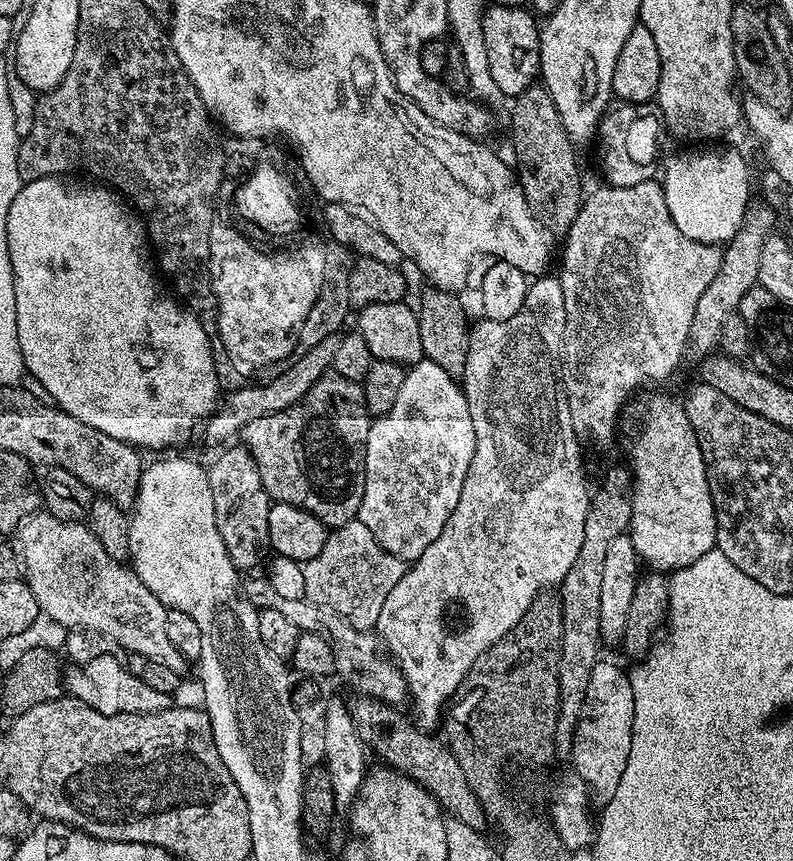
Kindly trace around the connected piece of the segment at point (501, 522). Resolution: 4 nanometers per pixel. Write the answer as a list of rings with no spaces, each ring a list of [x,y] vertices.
[[[545,274],[533,279],[528,285],[526,302],[522,302],[522,310],[514,314],[514,318],[490,320],[480,318],[471,325],[469,334],[469,354],[466,357],[466,368],[462,377],[464,397],[470,406],[470,422],[474,422],[474,458],[470,458],[470,470],[466,474],[466,482],[462,482],[462,495],[458,497],[458,506],[454,506],[454,514],[442,526],[442,534],[422,550],[417,560],[405,567],[402,578],[398,578],[398,586],[386,594],[386,602],[382,602],[382,610],[378,614],[375,631],[378,633],[387,653],[396,661],[408,683],[410,704],[416,707],[415,719],[419,727],[432,730],[441,723],[442,713],[446,705],[455,697],[460,683],[466,678],[474,662],[494,642],[498,642],[526,614],[530,602],[545,590],[559,586],[570,566],[574,566],[574,558],[578,558],[578,550],[582,550],[582,534],[586,530],[586,514],[590,499],[590,484],[584,481],[584,460],[580,457],[581,441],[576,435],[576,427],[570,418],[568,399],[564,397],[564,385],[560,382],[560,351],[564,345],[566,330],[566,298],[562,298],[562,286],[555,275]]]

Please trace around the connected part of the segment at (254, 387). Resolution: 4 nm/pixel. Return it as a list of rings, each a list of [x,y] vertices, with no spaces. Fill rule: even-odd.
[[[339,335],[322,338],[322,342],[318,342],[318,346],[303,349],[291,363],[284,366],[289,366],[289,368],[281,367],[279,369],[281,372],[273,380],[268,380],[265,384],[245,383],[241,387],[231,389],[223,397],[222,403],[217,407],[216,411],[208,417],[203,425],[203,428],[205,427],[205,438],[212,444],[221,443],[220,445],[223,445],[225,442],[228,442],[223,442],[223,440],[228,440],[231,436],[239,437],[243,433],[244,427],[250,422],[254,422],[254,418],[266,418],[270,414],[278,414],[282,410],[294,406],[304,397],[306,390],[310,390],[310,386],[314,386],[314,382],[321,380],[331,369],[334,362],[334,353],[338,350],[339,345]]]

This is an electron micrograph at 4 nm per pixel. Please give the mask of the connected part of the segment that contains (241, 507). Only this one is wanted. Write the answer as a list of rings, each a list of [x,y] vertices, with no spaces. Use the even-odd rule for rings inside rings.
[[[237,446],[237,448],[225,447],[223,450],[225,452],[220,452],[216,456],[216,461],[211,465],[207,465],[206,471],[208,473],[208,481],[210,482],[210,494],[214,497],[214,518],[218,522],[218,534],[222,534],[222,542],[226,546],[226,554],[230,554],[230,562],[234,562],[234,566],[238,570],[245,570],[244,568],[252,568],[260,559],[264,556],[264,551],[267,553],[269,551],[270,545],[268,543],[268,531],[270,530],[270,510],[272,509],[272,504],[268,498],[268,491],[262,486],[262,478],[258,474],[258,466],[254,462],[254,458],[248,453],[247,448],[243,446]]]

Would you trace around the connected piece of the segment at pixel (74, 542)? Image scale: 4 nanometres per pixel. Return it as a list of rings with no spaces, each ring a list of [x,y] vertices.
[[[41,510],[20,525],[18,535],[18,559],[22,565],[22,576],[45,617],[49,616],[54,623],[61,624],[64,630],[97,633],[111,639],[113,645],[120,647],[121,644],[125,653],[142,654],[154,662],[162,662],[162,666],[170,666],[170,670],[175,672],[185,671],[185,656],[176,649],[174,642],[170,642],[170,634],[166,634],[169,609],[136,577],[127,563],[115,560],[106,552],[87,523],[54,518],[46,510]]]

